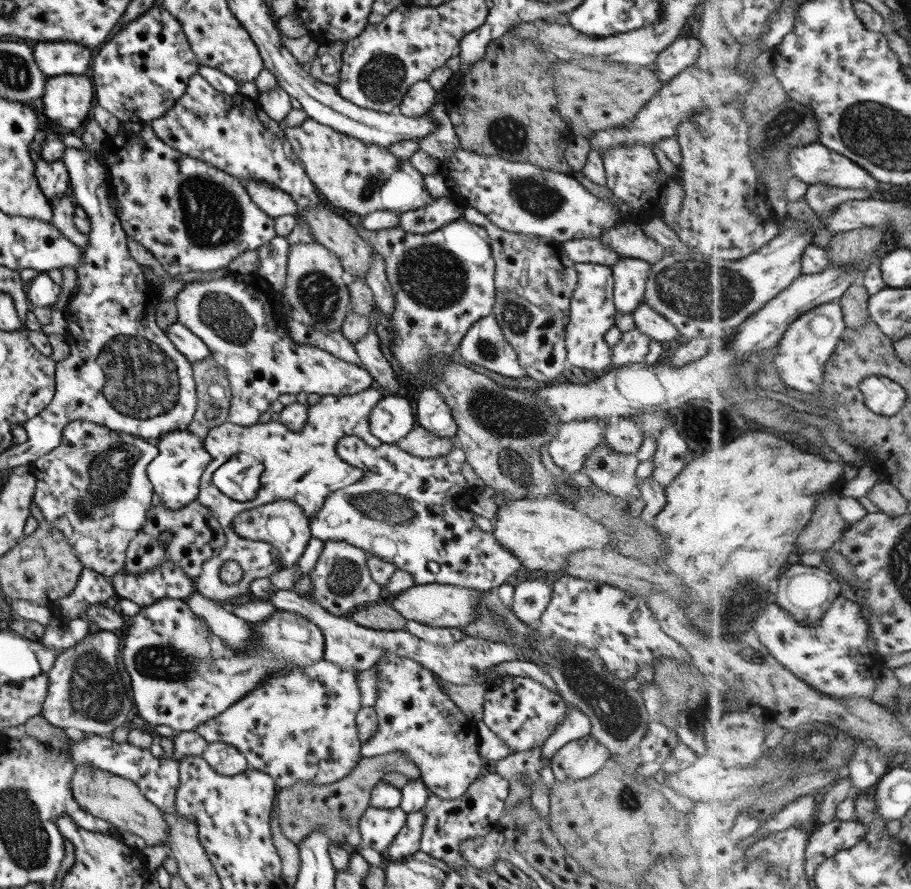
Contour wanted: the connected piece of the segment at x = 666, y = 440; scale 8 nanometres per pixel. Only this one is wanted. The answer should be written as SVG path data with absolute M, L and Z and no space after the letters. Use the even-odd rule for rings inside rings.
M667 426L656 438L656 449L652 454L653 470L650 476L664 489L691 457L679 434Z

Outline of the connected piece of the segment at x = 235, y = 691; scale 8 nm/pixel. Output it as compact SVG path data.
M159 599L140 606L139 610L134 617L130 617L131 624L122 633L120 654L132 690L133 718L145 726L162 724L176 732L193 731L196 726L221 714L252 688L257 688L264 678L271 677L274 670L284 664L309 666L322 658L324 651L321 631L313 622L294 612L275 609L265 620L252 623L252 651L237 656L224 647L218 636L210 633L204 621L200 621L182 599Z

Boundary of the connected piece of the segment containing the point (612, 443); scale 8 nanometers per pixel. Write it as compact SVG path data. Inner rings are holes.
M631 418L608 422L603 430L604 444L619 454L636 454L643 438L639 421Z

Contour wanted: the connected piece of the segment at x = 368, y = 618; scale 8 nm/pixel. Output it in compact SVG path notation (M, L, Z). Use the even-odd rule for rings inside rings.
M373 603L359 608L349 617L357 626L371 630L404 630L406 620L394 609L384 604Z

